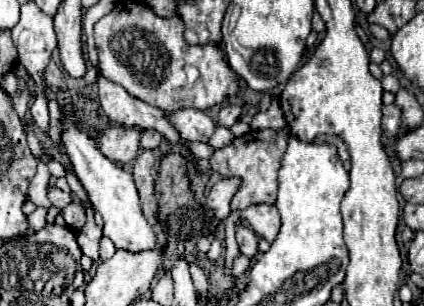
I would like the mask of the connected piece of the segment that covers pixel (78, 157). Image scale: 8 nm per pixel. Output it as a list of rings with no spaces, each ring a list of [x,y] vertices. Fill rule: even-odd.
[[[69,103],[63,105],[59,123],[61,123],[61,141],[65,145],[67,157],[71,159],[73,171],[83,183],[85,191],[89,193],[89,199],[95,211],[103,215],[103,221],[105,221],[103,235],[109,237],[117,249],[127,249],[137,253],[137,251],[157,247],[157,237],[141,213],[141,203],[139,203],[139,195],[131,173],[101,153],[101,149],[97,147],[97,141],[81,127],[81,119],[77,117],[77,113],[73,113],[73,105]]]

